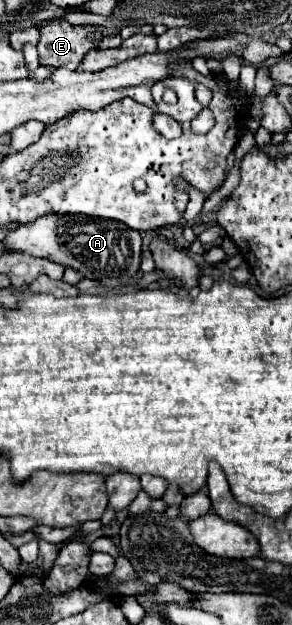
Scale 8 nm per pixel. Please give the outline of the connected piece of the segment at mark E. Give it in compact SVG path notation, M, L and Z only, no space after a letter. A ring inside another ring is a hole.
M50 23L40 27L40 63L66 69L78 67L84 55L98 47L88 41L90 31L94 31L94 27L74 27L70 23Z

